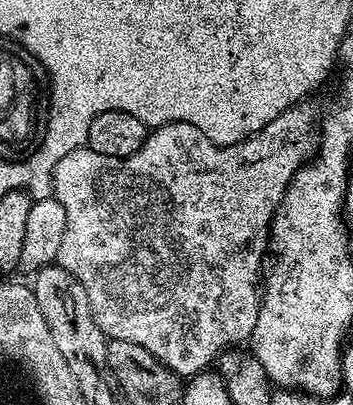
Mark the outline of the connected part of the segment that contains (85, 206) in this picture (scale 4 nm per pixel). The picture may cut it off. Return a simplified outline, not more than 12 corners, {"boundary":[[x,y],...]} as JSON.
{"boundary":[[313,100],[54,168],[57,264],[189,379],[249,342]]}

